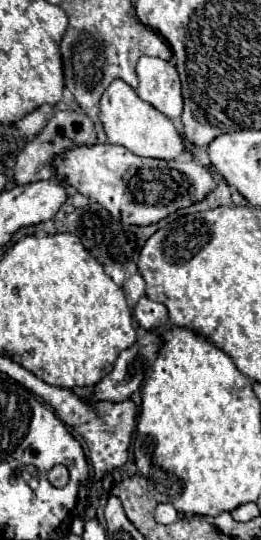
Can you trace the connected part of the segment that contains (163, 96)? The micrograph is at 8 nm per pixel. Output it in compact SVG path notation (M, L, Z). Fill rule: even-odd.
M143 55L137 61L137 95L159 109L169 119L179 119L183 111L181 83L171 61Z

